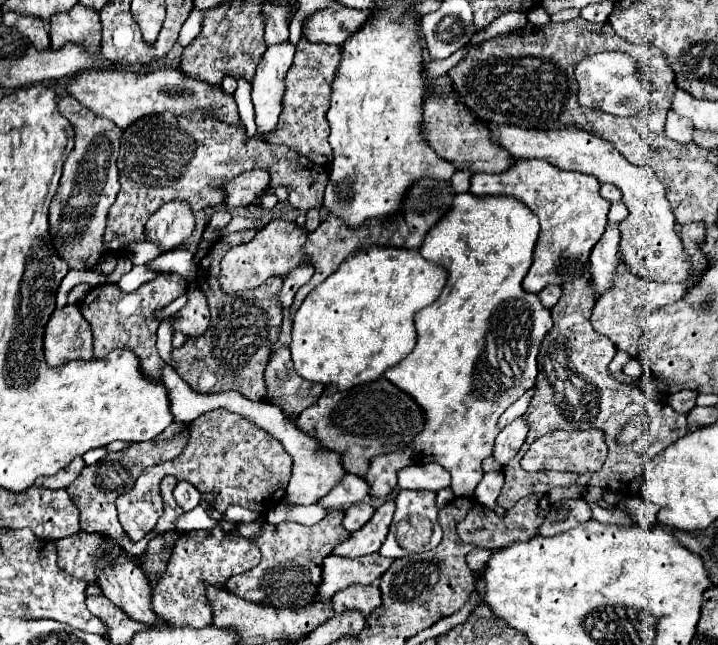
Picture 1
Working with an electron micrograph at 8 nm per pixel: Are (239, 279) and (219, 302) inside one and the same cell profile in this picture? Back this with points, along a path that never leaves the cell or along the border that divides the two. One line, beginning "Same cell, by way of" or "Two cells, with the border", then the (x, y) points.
Two cells, with the border (224, 257), (220, 262), (219, 273), (219, 283), (222, 292), (234, 295), (243, 291), (250, 291), (260, 287), (267, 279)

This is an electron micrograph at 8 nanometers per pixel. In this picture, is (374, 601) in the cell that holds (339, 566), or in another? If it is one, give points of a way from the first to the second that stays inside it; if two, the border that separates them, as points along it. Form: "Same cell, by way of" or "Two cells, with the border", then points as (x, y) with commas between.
Two cells, with the border (331, 601), (332, 596), (334, 596), (334, 594), (337, 594), (342, 588), (346, 588), (346, 586), (368, 585), (378, 583)

